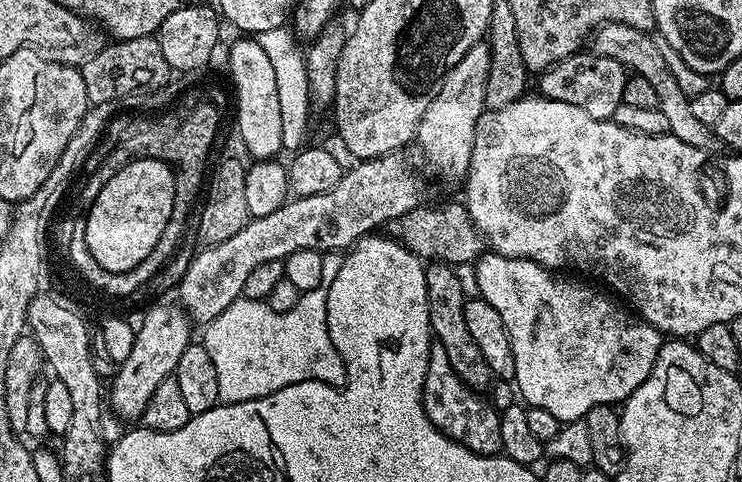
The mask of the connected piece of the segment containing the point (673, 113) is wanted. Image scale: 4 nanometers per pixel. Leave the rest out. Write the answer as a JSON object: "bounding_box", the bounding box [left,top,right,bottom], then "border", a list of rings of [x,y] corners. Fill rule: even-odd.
{"bounding_box":[590,24,718,150],"border":[[[602,24],[590,37],[590,52],[593,56],[614,58],[614,62],[618,62],[626,70],[631,70],[635,75],[646,78],[646,82],[654,86],[654,91],[658,93],[658,108],[662,110],[662,114],[666,114],[666,119],[670,122],[670,135],[682,142],[690,142],[690,146],[698,146],[705,150],[715,149],[712,148],[718,144],[715,131],[709,125],[698,122],[698,118],[691,112],[690,98],[684,93],[682,86],[678,86],[674,74],[670,74],[666,58],[662,58],[658,51],[656,40],[648,35],[645,29],[635,28],[629,24]]]}

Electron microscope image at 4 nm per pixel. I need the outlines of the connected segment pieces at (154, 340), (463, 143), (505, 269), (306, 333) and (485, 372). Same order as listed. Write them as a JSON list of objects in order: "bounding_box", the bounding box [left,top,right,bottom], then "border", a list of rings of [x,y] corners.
[{"bounding_box":[110,303,193,421],"border":[[[175,303],[172,304],[160,304],[145,314],[144,321],[136,328],[130,358],[126,358],[118,374],[111,377],[110,408],[121,421],[139,421],[143,417],[146,402],[150,402],[158,382],[162,382],[162,378],[175,373],[178,358],[182,358],[182,350],[186,350],[186,346],[193,339],[193,321],[188,319],[188,313],[183,308]]]},{"bounding_box":[415,43,490,181],"border":[[[487,43],[470,46],[462,54],[462,62],[446,74],[440,84],[436,100],[430,102],[426,114],[416,131],[415,143],[420,144],[420,152],[428,163],[428,168],[444,180],[463,181],[468,175],[470,154],[474,150],[474,134],[478,118],[486,111],[486,82],[490,70],[490,50]]]},{"bounding_box":[474,254,662,422],"border":[[[484,254],[481,255],[479,260],[475,261],[474,265],[478,286],[480,287],[479,299],[490,302],[490,306],[494,306],[494,310],[498,310],[498,315],[502,318],[502,322],[506,322],[506,330],[510,334],[510,346],[514,350],[514,370],[516,371],[514,387],[519,399],[528,408],[546,410],[550,414],[554,414],[554,418],[558,418],[561,422],[583,420],[587,412],[594,410],[594,406],[602,406],[603,404],[616,406],[627,400],[630,393],[650,374],[650,370],[658,358],[658,350],[662,343],[662,334],[655,326],[648,324],[645,320],[641,320],[639,315],[629,311],[623,303],[613,299],[607,291],[601,290],[599,287],[596,287],[597,289],[591,288],[588,284],[579,284],[576,280],[567,280],[564,277],[567,275],[557,274],[553,269],[544,268],[542,265],[535,264],[529,260],[506,258],[505,256],[495,254]]]},{"bounding_box":[202,287,348,403],"border":[[[327,287],[303,293],[290,310],[275,312],[262,300],[234,301],[203,329],[202,343],[218,373],[220,403],[257,400],[282,386],[317,380],[335,388],[348,382],[346,366],[326,326]]]},{"bounding_box":[425,262,493,394],"border":[[[432,262],[425,267],[426,302],[428,303],[428,326],[432,329],[433,337],[440,343],[442,350],[446,350],[446,358],[450,358],[450,366],[454,366],[454,374],[466,382],[468,388],[481,394],[491,389],[493,382],[490,366],[486,366],[486,358],[478,351],[470,329],[466,327],[466,295],[460,272],[451,264]]]}]

